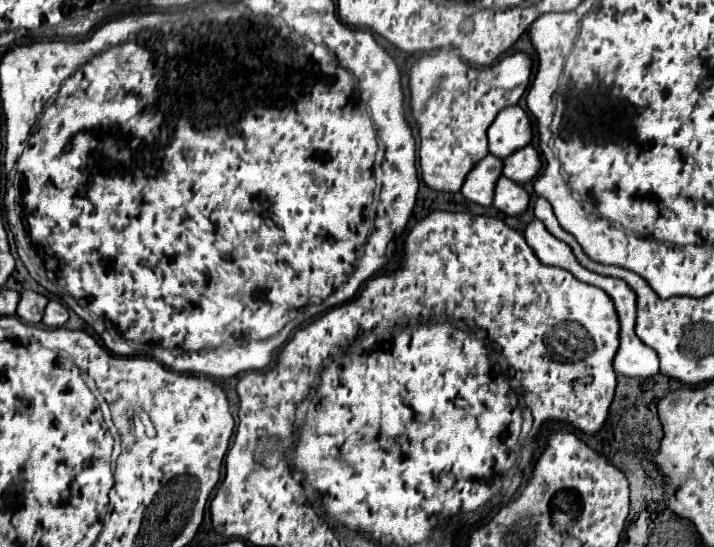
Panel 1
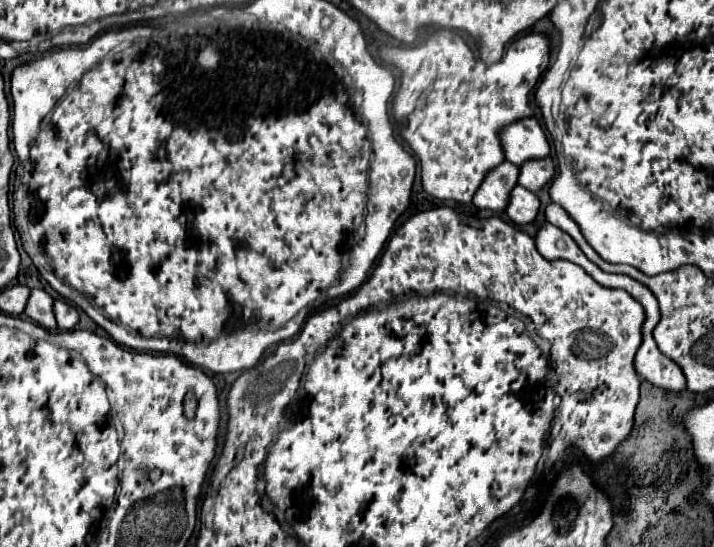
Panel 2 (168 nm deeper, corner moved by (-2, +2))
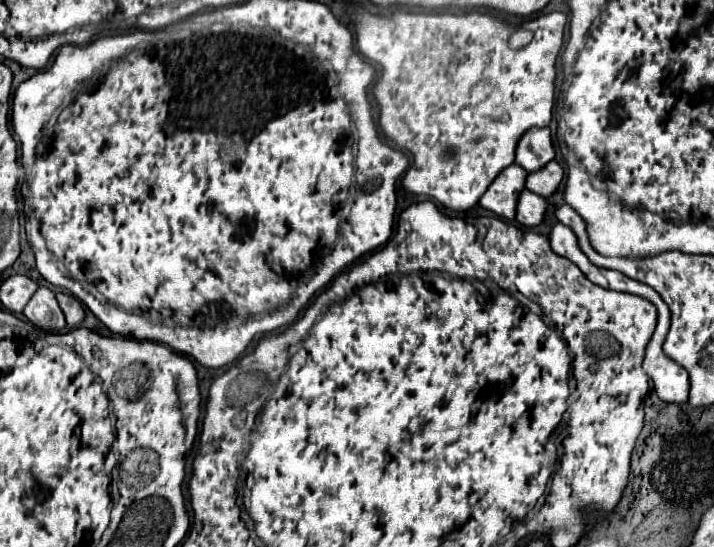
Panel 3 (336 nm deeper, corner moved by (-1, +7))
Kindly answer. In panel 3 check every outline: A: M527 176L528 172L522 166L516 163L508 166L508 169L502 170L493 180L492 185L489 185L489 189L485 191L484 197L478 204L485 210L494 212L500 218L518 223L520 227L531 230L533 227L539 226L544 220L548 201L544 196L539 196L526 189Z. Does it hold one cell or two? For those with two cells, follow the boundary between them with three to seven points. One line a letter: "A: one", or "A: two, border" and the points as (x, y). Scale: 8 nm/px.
A: two, border (526, 189), (519, 195), (513, 218), (514, 221)

